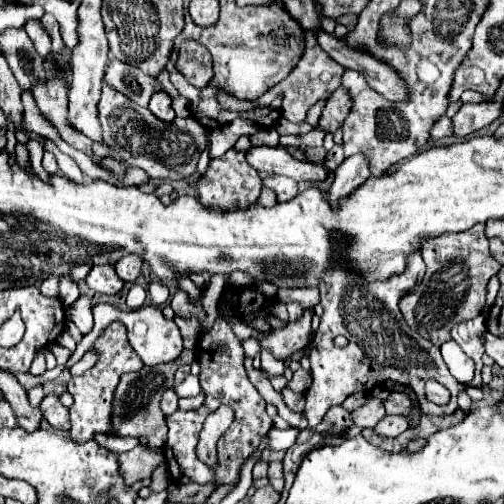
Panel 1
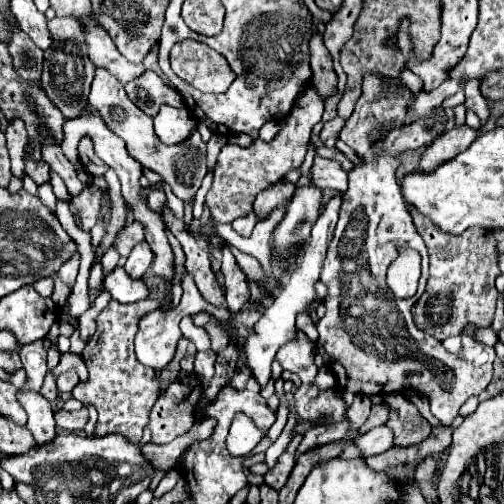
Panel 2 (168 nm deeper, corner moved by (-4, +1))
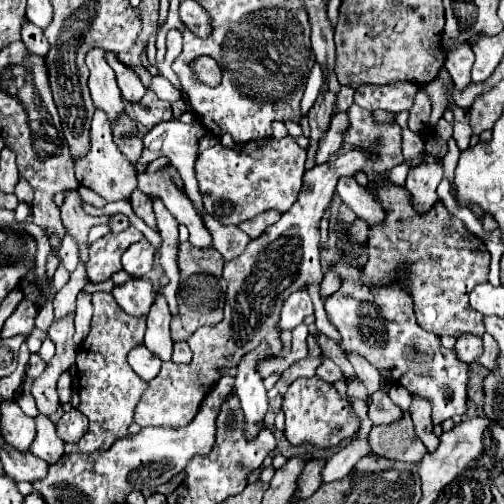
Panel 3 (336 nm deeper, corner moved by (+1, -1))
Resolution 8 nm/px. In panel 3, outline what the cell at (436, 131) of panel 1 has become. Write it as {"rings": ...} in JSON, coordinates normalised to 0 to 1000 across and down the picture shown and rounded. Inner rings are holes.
{"rings":[[[738,286],[730,298],[694,298],[635,329],[615,333],[603,345],[599,377],[579,413],[563,421],[548,444],[532,448],[520,468],[496,476],[496,484],[472,512],[448,520],[440,544],[452,560],[444,635],[425,651],[393,651],[393,659],[385,659],[385,667],[373,675],[373,687],[385,698],[377,722],[321,722],[321,734],[306,754],[298,754],[298,770],[286,778],[278,802],[270,806],[266,829],[278,845],[361,849],[377,841],[393,821],[393,810],[409,782],[437,754],[433,734],[440,726],[468,726],[472,714],[488,698],[496,698],[496,690],[512,687],[520,671],[536,675],[540,706],[556,698],[560,683],[556,671],[544,667],[544,643],[552,643],[552,615],[560,611],[567,587],[575,587],[575,579],[587,579],[587,571],[599,571],[599,563],[615,563],[619,595],[635,595],[631,563],[643,552],[631,496],[635,440],[663,389],[663,365],[671,349],[702,349],[734,310],[750,306],[750,294],[754,286]]]}

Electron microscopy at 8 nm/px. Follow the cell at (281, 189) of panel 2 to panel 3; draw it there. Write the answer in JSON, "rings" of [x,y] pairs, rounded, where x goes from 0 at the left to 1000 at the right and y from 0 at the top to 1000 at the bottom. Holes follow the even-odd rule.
{"rings":[[[528,417],[528,421],[512,425],[508,433],[500,433],[500,437],[492,437],[492,440],[480,440],[476,452],[480,452],[496,472],[512,472],[512,468],[524,460],[524,452],[536,448],[536,444],[544,444],[544,440],[552,440],[556,429],[560,429],[560,425],[556,425],[552,417]]]}

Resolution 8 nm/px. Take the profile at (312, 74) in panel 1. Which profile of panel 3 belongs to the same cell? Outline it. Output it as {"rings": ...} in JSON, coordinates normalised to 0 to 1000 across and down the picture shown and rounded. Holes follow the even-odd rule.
{"rings":[[[567,270],[560,278],[544,278],[544,274],[500,278],[496,286],[468,286],[464,294],[429,286],[397,302],[389,317],[389,353],[393,353],[393,373],[401,381],[405,413],[425,437],[433,437],[444,448],[452,444],[472,448],[476,440],[504,433],[508,425],[536,413],[567,421],[567,413],[575,413],[575,405],[583,405],[583,397],[591,393],[603,349],[603,325],[607,325],[607,298],[595,294],[579,270]]]}

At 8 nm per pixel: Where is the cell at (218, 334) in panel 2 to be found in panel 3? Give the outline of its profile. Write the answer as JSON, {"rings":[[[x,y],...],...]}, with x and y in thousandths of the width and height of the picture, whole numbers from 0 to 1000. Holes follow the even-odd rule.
{"rings":[[[361,480],[353,504],[353,528],[357,528],[357,575],[353,575],[357,623],[341,631],[337,659],[345,679],[369,679],[393,651],[429,647],[440,635],[444,575],[448,575],[448,560],[440,552],[444,512],[425,488],[385,492],[377,480]]]}

